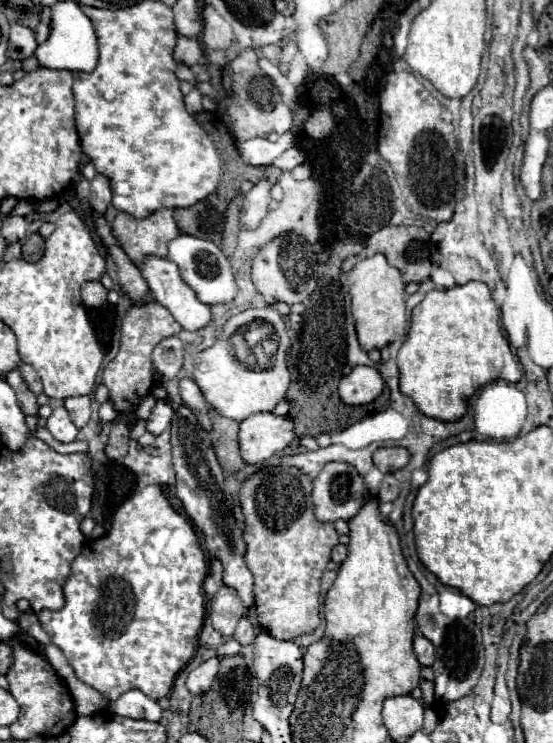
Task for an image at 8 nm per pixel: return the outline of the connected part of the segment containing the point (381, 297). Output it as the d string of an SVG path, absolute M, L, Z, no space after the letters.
M382 254L362 258L354 266L352 272L348 272L350 282L350 296L352 296L352 316L356 320L356 334L360 348L364 352L372 348L384 348L396 340L402 340L408 332L408 318L406 318L406 292L400 272L386 262Z

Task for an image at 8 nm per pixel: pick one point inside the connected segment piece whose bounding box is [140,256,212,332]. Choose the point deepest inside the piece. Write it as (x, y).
(164, 280)

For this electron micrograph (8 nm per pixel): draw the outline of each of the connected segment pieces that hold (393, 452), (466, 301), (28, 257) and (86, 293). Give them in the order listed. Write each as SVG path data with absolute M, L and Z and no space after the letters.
M378 448L374 452L374 464L380 472L384 474L390 474L390 472L396 472L400 468L404 468L410 460L410 454L406 448Z
M468 282L450 290L430 290L426 298L412 310L410 332L398 352L396 362L400 368L400 392L404 396L410 396L420 412L442 422L460 420L468 410L466 402L480 386L494 380L518 382L524 374L520 362L516 362L510 350L506 336L502 334L500 310L492 300L490 288L484 282Z
M30 234L22 242L22 258L26 262L36 262L42 258L42 254L44 254L44 238L40 234Z
M90 280L90 282L82 284L82 300L90 308L104 306L106 304L106 294L108 294L108 290L98 280Z

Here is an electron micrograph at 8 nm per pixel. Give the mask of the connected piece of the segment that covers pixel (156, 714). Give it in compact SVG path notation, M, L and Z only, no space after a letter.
M128 690L124 692L118 700L110 702L108 706L114 714L132 718L132 720L150 720L150 722L160 722L162 718L162 708L158 702L142 694L140 690Z

